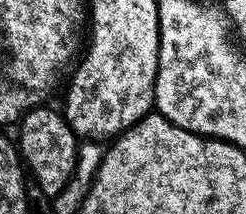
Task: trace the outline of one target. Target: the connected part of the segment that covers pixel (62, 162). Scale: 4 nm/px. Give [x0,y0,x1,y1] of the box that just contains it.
[17,106,80,196]

